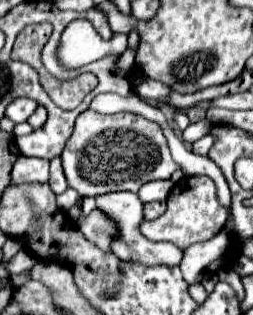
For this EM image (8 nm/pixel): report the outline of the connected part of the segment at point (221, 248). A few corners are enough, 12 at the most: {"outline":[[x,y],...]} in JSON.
{"outline":[[229,232],[193,244],[181,260],[183,278],[201,282],[205,268],[227,252]]}

